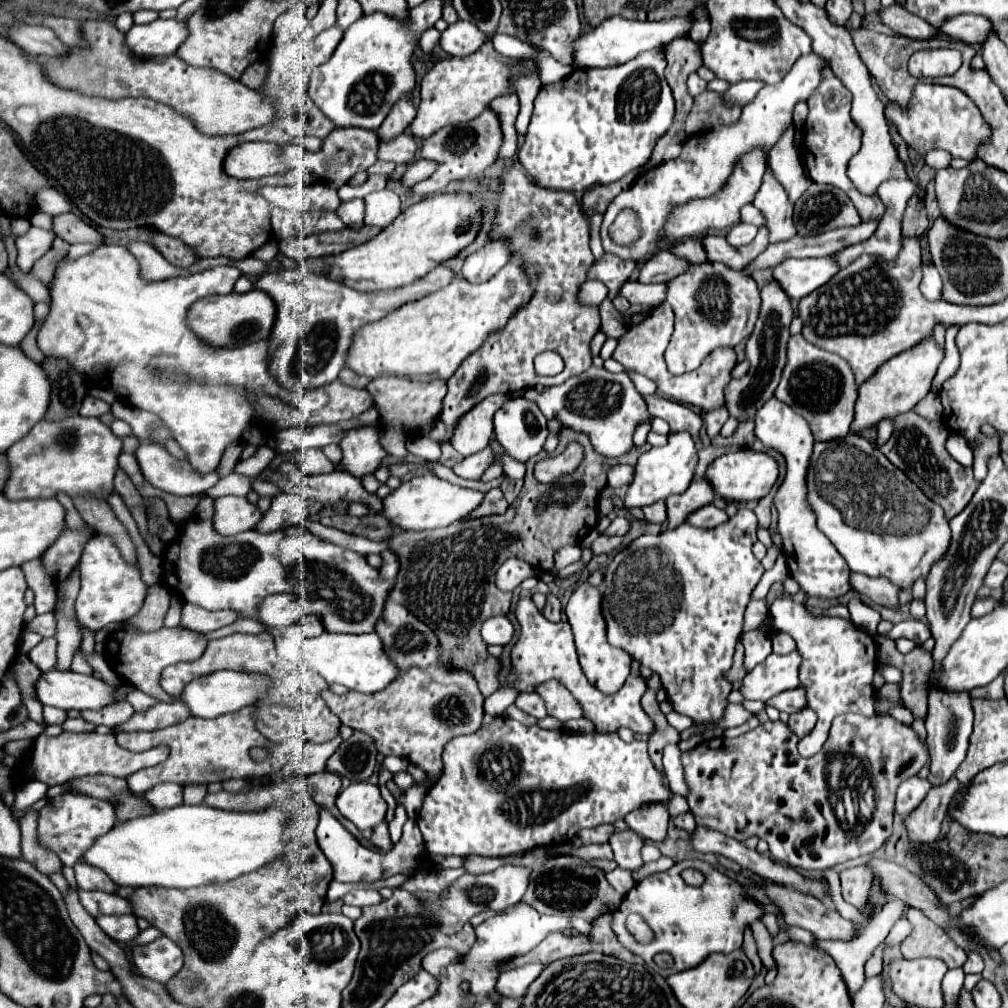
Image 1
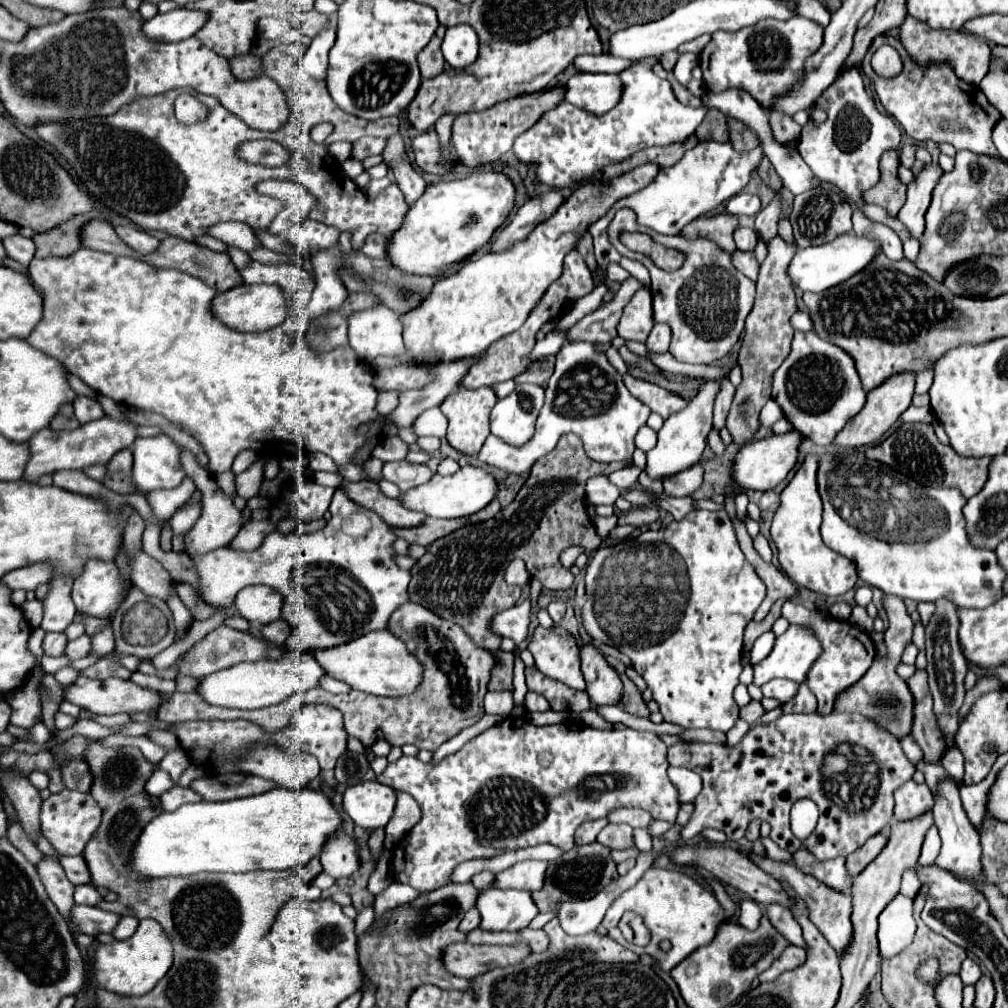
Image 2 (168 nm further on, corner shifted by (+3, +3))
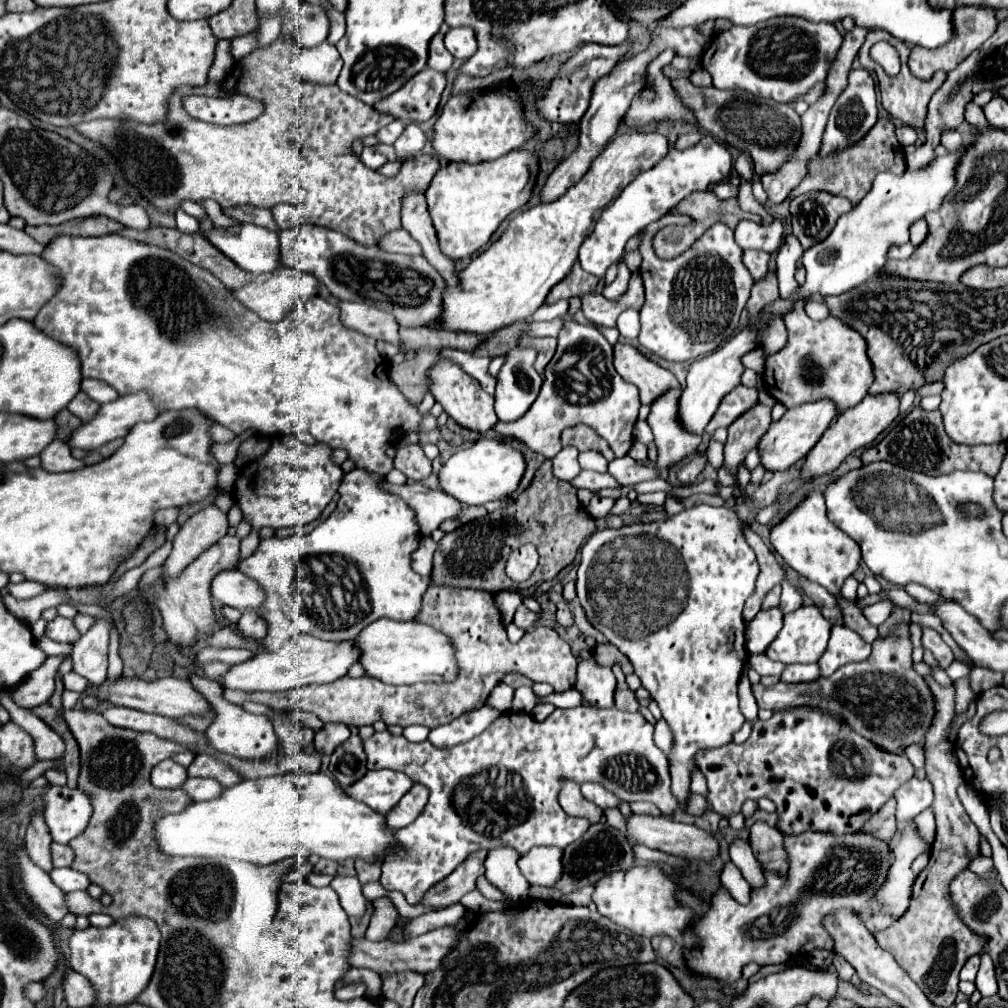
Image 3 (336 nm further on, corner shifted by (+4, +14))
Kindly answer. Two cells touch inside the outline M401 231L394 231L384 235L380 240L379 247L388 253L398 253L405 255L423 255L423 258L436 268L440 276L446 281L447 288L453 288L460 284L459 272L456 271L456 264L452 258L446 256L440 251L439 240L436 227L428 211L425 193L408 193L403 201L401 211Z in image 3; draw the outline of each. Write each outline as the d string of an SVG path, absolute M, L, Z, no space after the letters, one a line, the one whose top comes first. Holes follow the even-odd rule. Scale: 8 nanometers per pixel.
M414 192L406 195L401 211L401 224L402 229L420 243L423 258L429 260L444 278L446 287L458 286L459 272L456 271L454 260L440 251L436 227L428 211L425 193Z
M403 229L384 235L383 239L380 240L379 247L388 253L423 255L420 243Z

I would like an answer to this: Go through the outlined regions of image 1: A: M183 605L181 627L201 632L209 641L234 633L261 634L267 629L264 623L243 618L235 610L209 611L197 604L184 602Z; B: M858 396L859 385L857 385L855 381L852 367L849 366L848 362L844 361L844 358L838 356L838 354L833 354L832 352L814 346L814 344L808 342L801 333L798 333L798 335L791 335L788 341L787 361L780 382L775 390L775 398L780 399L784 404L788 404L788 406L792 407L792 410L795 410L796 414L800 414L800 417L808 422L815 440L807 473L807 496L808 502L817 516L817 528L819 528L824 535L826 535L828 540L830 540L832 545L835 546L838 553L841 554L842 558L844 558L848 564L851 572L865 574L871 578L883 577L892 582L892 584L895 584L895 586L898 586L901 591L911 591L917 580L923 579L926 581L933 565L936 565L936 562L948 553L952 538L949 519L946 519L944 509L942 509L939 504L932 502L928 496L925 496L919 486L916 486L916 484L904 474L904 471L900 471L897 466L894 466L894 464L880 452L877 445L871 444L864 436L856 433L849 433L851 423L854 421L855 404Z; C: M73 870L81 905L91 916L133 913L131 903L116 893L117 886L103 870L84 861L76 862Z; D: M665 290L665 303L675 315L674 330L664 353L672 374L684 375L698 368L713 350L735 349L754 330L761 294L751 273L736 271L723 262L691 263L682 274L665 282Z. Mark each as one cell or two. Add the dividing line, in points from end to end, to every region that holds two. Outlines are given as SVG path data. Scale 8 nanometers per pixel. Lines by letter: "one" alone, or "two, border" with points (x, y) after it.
A: two, border (241, 618), (222, 627), (203, 633)
B: two, border (848, 433), (839, 438), (815, 442)
C: two, border (78, 889), (97, 890), (115, 893)
D: one

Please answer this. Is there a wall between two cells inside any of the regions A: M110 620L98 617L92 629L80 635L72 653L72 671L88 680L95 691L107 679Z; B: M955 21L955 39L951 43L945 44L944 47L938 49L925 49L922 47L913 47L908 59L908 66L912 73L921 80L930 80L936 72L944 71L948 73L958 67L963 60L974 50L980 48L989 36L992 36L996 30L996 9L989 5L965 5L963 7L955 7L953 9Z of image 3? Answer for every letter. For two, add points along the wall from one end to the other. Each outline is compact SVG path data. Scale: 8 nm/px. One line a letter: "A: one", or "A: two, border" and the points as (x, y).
A: one
B: one

